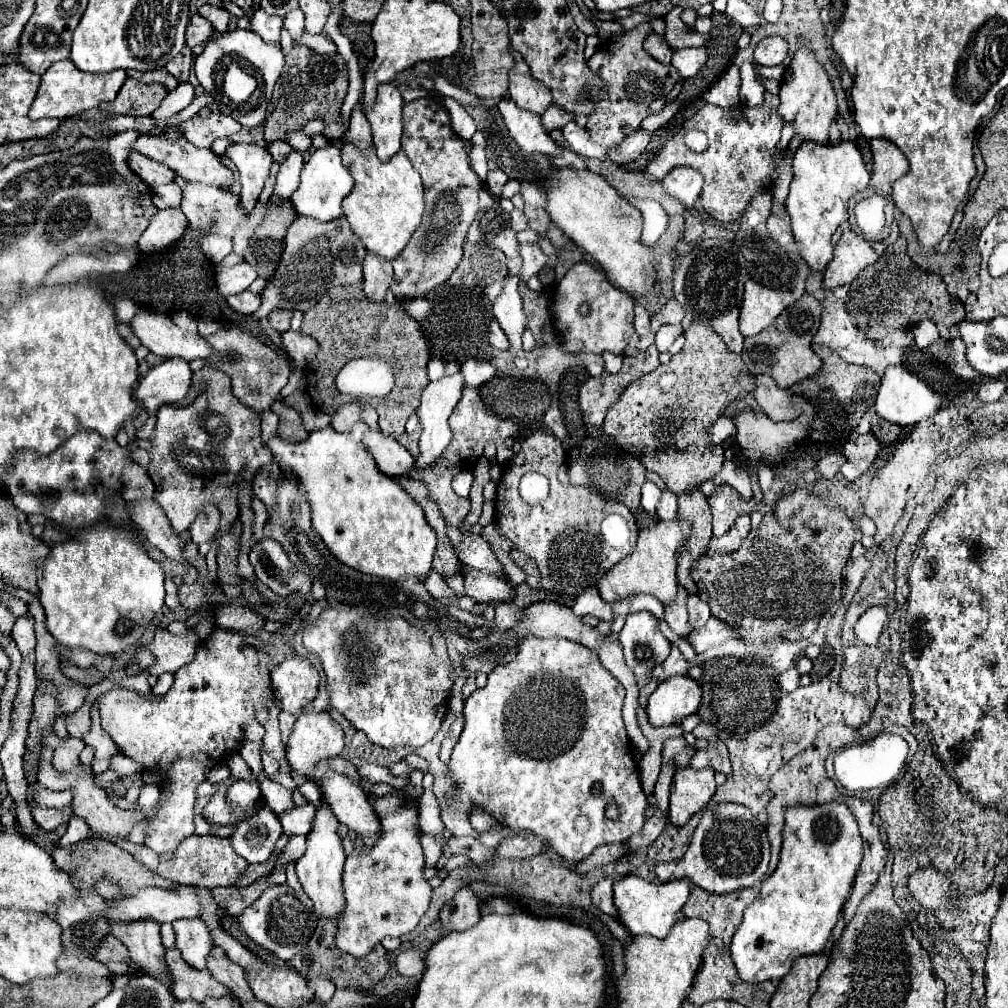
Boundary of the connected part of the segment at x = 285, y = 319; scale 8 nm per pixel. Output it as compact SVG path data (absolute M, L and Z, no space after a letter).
M273 310L273 314L269 314L269 322L277 332L285 332L291 322L291 312L289 310Z

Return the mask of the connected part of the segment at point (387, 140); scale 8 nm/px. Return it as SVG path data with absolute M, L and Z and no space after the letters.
M381 84L377 92L377 102L369 110L363 110L371 130L373 144L377 150L377 158L381 162L389 162L401 150L401 110L403 98L393 84Z

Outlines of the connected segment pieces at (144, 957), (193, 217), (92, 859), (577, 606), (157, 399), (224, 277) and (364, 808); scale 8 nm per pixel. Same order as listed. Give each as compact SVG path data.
M135 920L135 922L109 922L111 934L119 938L127 948L131 960L147 974L159 976L161 982L167 982L171 988L169 970L165 966L165 948L161 944L159 924L147 920Z
M187 182L187 190L183 192L183 212L185 212L191 228L229 236L233 240L233 252L237 252L239 256L245 254L247 244L253 236L253 226L249 224L249 214L243 210L241 198L237 194L233 194L229 190L221 190L221 188Z
M85 838L73 846L65 846L59 848L55 846L51 852L55 864L69 872L75 886L79 890L93 890L99 896L103 896L105 900L117 898L117 886L125 888L125 890L133 890L133 888L147 888L147 886L159 886L159 888L175 888L173 882L161 878L159 874L151 872L149 868L145 868L143 864L139 864L129 852L125 852L123 848L103 840L103 838Z
M589 588L585 590L581 596L577 596L575 604L571 606L571 610L575 612L575 616L597 616L599 620L613 620L619 614L629 614L633 612L631 608L631 600L623 600L623 602L605 602L597 588Z
M167 358L153 366L135 386L135 398L155 412L161 404L175 404L187 396L191 368L183 358Z
M245 260L219 272L217 278L217 288L223 296L231 296L231 294L239 294L243 290L247 290L251 286L251 282L257 278L257 272L251 264L247 264Z
M329 770L319 780L319 786L341 824L345 824L349 830L357 832L363 838L381 836L381 822L373 812L367 794L357 782L341 772Z

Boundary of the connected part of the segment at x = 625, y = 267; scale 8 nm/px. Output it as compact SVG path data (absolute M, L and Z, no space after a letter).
M553 168L557 178L553 186L547 186L547 206L551 220L569 236L577 246L589 252L601 268L607 272L609 282L625 290L635 302L639 302L651 314L659 312L657 290L657 254L651 246L641 242L641 212L619 196L613 186L595 172L575 172L573 168Z

